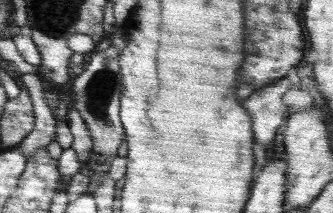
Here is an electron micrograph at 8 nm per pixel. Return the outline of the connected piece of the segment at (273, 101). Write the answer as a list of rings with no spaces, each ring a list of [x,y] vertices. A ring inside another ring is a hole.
[[[282,78],[269,86],[257,89],[251,97],[241,101],[245,111],[249,111],[257,145],[269,148],[277,135],[277,129],[286,123],[285,112],[289,112],[289,105],[283,103],[283,94],[289,87],[290,82]]]

